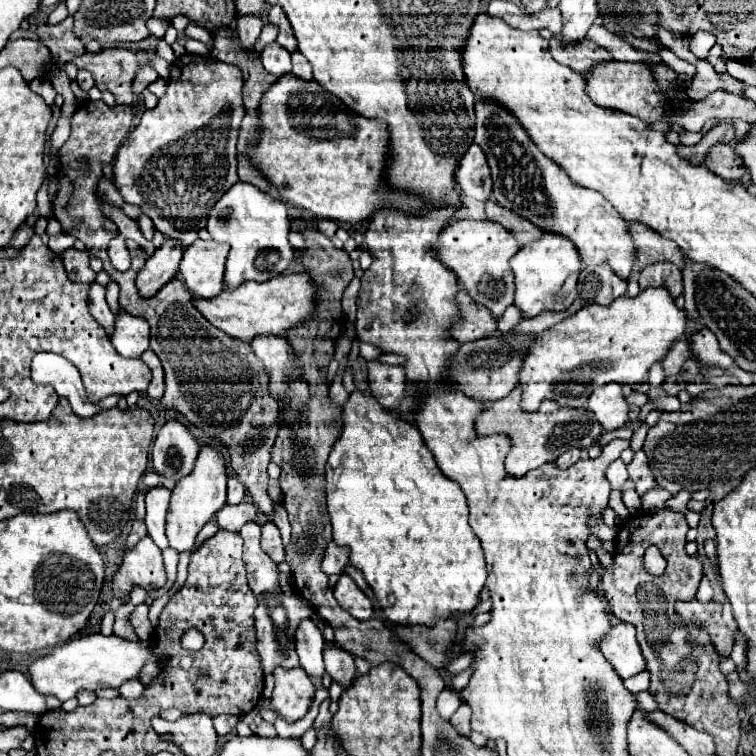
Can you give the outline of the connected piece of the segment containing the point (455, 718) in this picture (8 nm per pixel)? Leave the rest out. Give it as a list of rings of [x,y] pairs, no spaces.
[[[460,705],[458,711],[452,715],[450,723],[456,727],[456,731],[460,731],[462,735],[470,735],[470,705]]]

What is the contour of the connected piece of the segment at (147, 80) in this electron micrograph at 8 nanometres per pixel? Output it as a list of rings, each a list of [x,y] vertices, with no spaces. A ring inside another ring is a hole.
[[[142,67],[140,71],[138,71],[138,77],[136,77],[136,81],[134,81],[134,85],[132,85],[132,91],[134,93],[142,93],[152,81],[156,81],[158,79],[158,75],[156,75],[156,71],[152,69],[152,67]]]

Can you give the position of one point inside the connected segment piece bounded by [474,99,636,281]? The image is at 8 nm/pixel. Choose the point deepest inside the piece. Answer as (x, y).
(525, 181)

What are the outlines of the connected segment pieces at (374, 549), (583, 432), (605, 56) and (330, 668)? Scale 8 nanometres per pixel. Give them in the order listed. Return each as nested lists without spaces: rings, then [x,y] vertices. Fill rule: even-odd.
[[[354,391],[348,397],[348,401],[344,403],[344,429],[342,429],[342,435],[336,441],[336,445],[330,453],[330,459],[326,463],[326,499],[328,499],[328,515],[332,519],[334,541],[336,541],[336,545],[348,545],[350,547],[350,565],[356,567],[358,571],[362,571],[362,575],[364,575],[366,583],[370,585],[374,599],[376,599],[374,609],[380,609],[384,613],[382,619],[386,623],[402,625],[402,627],[406,627],[406,625],[434,627],[438,623],[438,619],[462,617],[462,615],[466,615],[478,607],[480,593],[482,593],[482,587],[486,583],[488,571],[486,571],[486,561],[484,561],[480,541],[468,525],[468,505],[466,505],[462,489],[454,481],[450,481],[446,475],[442,475],[442,471],[438,469],[438,465],[434,461],[434,455],[424,445],[418,429],[414,429],[410,423],[402,421],[400,417],[394,417],[394,413],[384,411],[378,405],[378,401],[374,401],[374,397],[362,395],[360,391]]]
[[[514,387],[510,395],[490,403],[474,421],[474,429],[478,435],[508,435],[510,437],[510,453],[506,455],[506,473],[510,477],[524,477],[530,469],[536,469],[544,463],[554,461],[566,449],[572,447],[590,447],[602,433],[602,427],[594,413],[584,409],[570,409],[558,407],[554,401],[542,401],[536,413],[524,413],[520,409],[520,387]]]
[[[554,37],[550,39],[550,53],[554,55],[554,59],[582,75],[586,75],[588,71],[592,71],[596,65],[602,63],[610,63],[614,61],[614,57],[600,45],[596,45],[594,41],[586,39],[578,45],[560,45],[560,41]]]
[[[336,643],[324,649],[324,665],[326,665],[326,673],[344,689],[356,679],[354,657],[348,651],[340,649]]]

